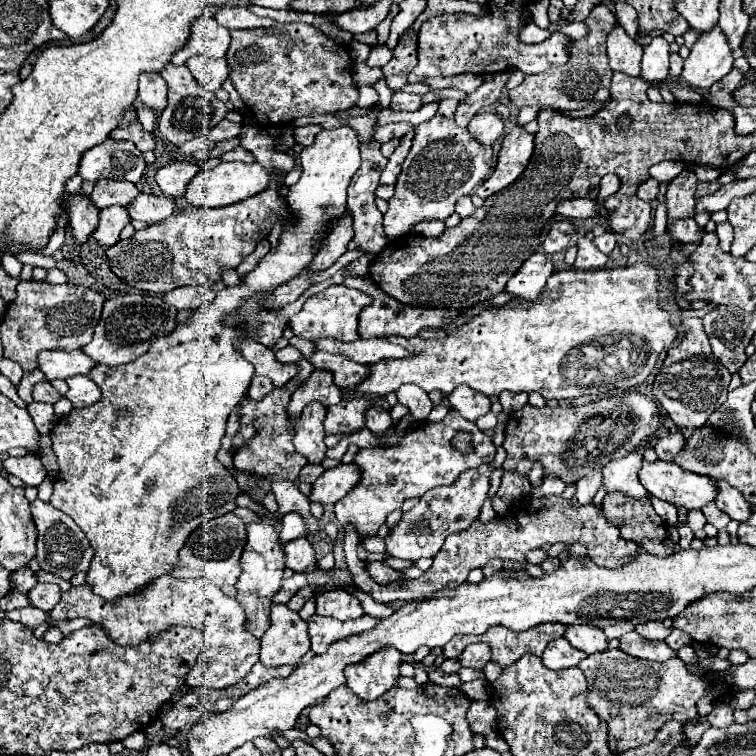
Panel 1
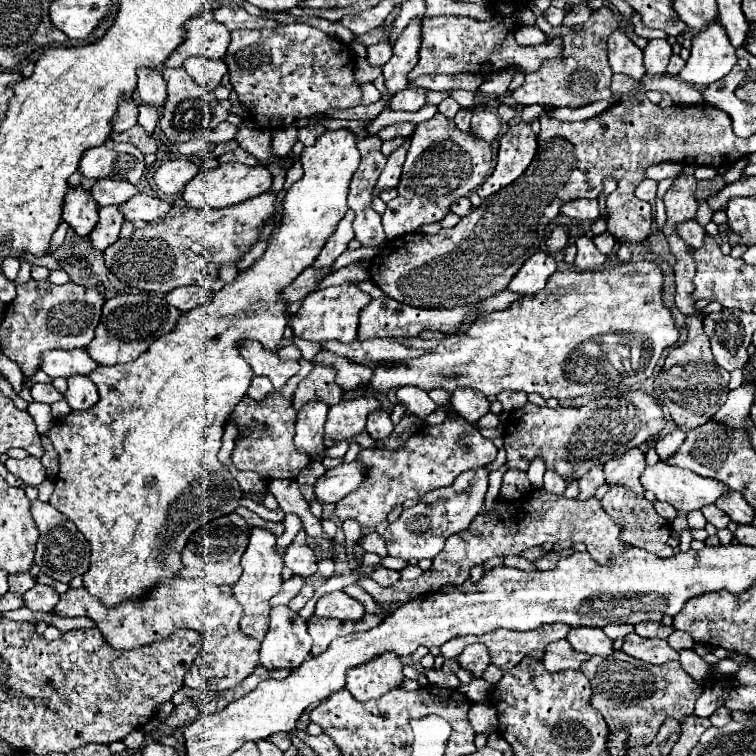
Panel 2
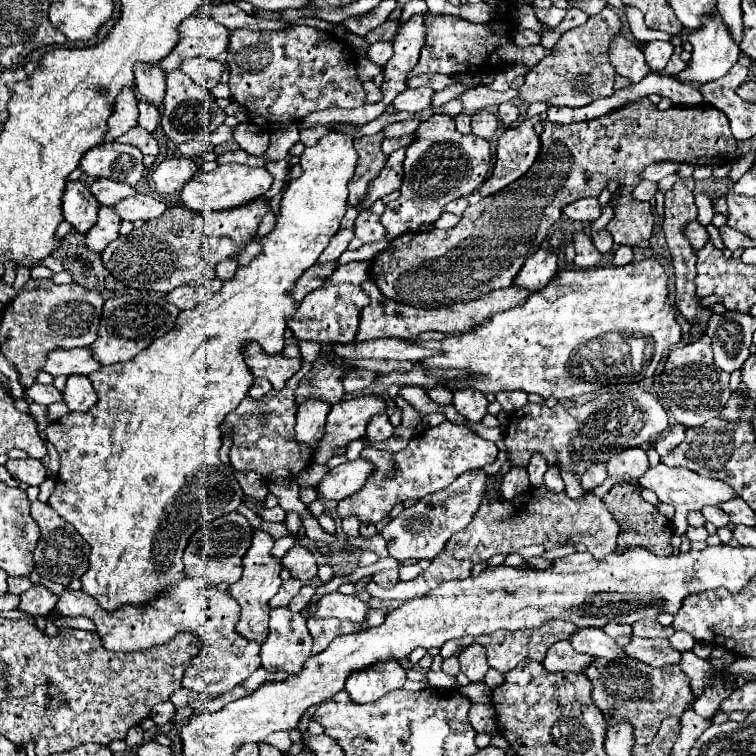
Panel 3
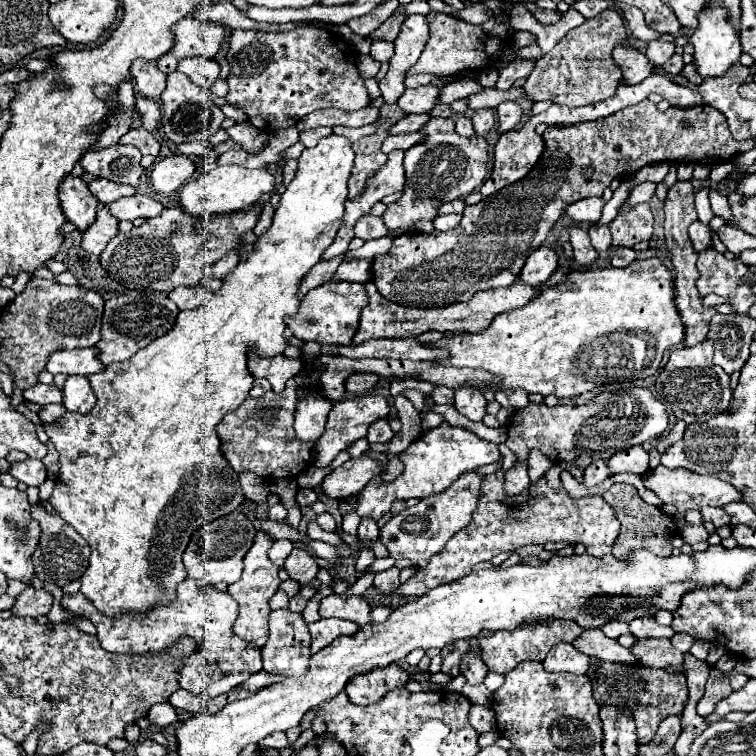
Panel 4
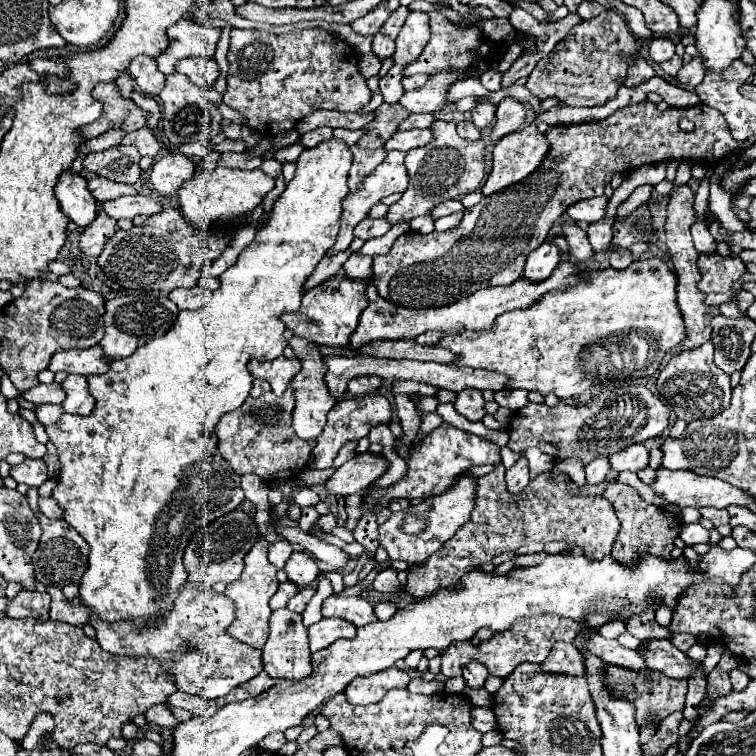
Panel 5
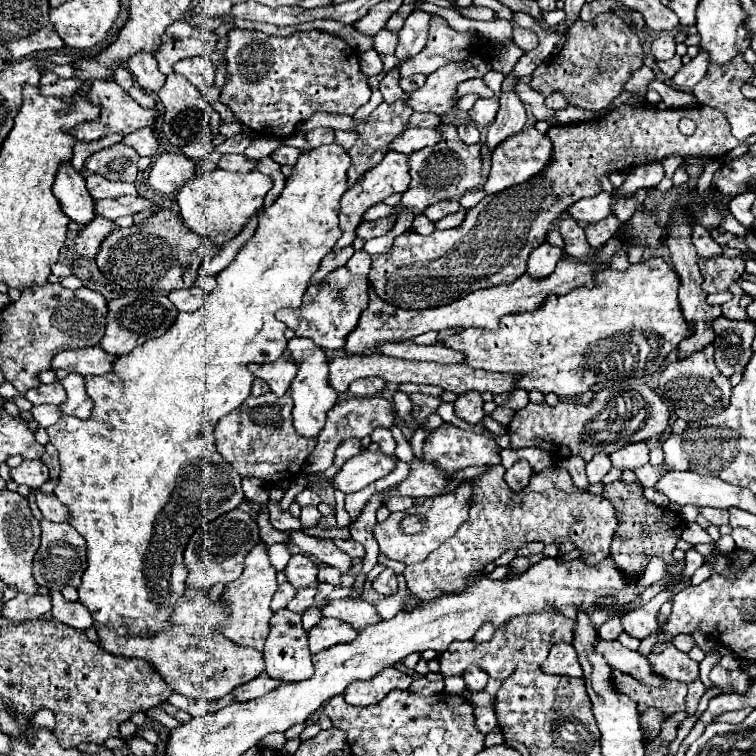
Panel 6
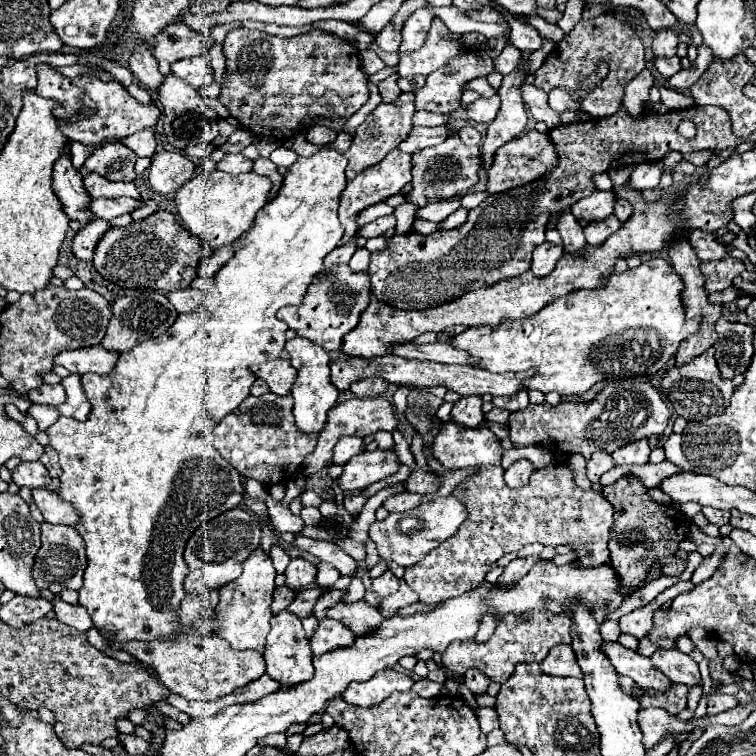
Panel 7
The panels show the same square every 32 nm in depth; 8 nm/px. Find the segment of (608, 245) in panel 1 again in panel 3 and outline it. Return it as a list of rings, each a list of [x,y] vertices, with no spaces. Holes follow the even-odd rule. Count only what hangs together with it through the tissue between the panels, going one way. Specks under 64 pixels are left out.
[[[592,230],[592,242],[594,242],[594,246],[602,254],[608,254],[614,248],[614,240],[612,240],[612,234],[608,230],[600,230],[600,232],[594,232]]]

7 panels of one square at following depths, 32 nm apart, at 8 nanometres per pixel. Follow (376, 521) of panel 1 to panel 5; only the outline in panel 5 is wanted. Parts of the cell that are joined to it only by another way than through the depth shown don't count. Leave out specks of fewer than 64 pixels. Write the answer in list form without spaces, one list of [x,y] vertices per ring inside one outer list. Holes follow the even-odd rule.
[[[444,422],[442,426],[434,428],[426,438],[422,438],[418,444],[412,444],[410,456],[404,458],[404,462],[408,466],[408,472],[396,484],[392,484],[388,488],[370,486],[368,494],[364,496],[362,508],[360,508],[362,514],[364,512],[380,514],[380,510],[388,508],[390,502],[396,498],[406,498],[406,500],[420,498],[422,500],[422,498],[428,498],[434,494],[442,494],[466,470],[470,470],[474,466],[482,466],[482,464],[500,464],[500,446],[496,446],[494,442],[488,442],[476,434],[458,430],[458,428]]]

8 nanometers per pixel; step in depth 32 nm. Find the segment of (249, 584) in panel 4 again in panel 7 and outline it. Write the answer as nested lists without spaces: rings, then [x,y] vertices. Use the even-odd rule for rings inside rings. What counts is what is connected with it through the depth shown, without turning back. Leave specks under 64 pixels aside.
[[[256,548],[256,552],[252,552],[252,556],[248,556],[248,560],[244,562],[244,572],[240,574],[240,578],[226,584],[220,590],[220,602],[218,602],[220,620],[216,620],[214,630],[218,636],[228,640],[232,648],[242,648],[242,650],[250,648],[260,654],[264,652],[266,636],[270,632],[270,618],[272,618],[270,602],[276,590],[274,578],[276,578],[276,570],[272,568],[270,558],[262,548]]]

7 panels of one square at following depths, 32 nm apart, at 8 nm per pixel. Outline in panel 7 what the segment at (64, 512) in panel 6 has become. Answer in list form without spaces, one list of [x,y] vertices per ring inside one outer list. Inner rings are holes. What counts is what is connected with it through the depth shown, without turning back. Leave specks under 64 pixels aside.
[[[38,488],[38,490],[32,490],[32,496],[34,496],[34,502],[40,508],[46,522],[68,524],[68,526],[74,526],[78,522],[78,516],[76,516],[72,504],[62,502],[60,496],[56,496],[56,492]]]

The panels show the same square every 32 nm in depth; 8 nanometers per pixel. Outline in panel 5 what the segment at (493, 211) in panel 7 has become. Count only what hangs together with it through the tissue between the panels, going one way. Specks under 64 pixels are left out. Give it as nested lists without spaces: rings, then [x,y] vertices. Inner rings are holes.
[[[650,100],[620,108],[604,120],[582,122],[582,124],[572,124],[572,126],[550,126],[546,130],[546,138],[548,138],[550,150],[548,150],[548,156],[544,158],[544,164],[540,164],[540,168],[536,168],[536,172],[532,172],[532,176],[528,176],[520,184],[514,184],[492,196],[484,196],[476,206],[466,208],[460,226],[446,230],[446,232],[434,230],[430,234],[418,234],[410,230],[402,234],[400,238],[396,238],[388,254],[376,256],[372,264],[370,282],[378,288],[378,294],[398,306],[430,308],[430,306],[448,306],[452,302],[472,296],[480,288],[508,286],[522,276],[528,254],[536,250],[548,238],[548,232],[552,224],[560,218],[560,214],[570,204],[578,202],[580,198],[602,194],[604,186],[612,180],[614,174],[628,174],[644,164],[665,162],[671,159],[693,160],[700,164],[708,164],[708,166],[720,164],[726,158],[730,158],[730,154],[734,154],[736,150],[746,150],[752,146],[752,142],[734,140],[724,120],[724,114],[716,112],[714,108],[698,104],[698,106],[684,108],[684,110],[668,108],[666,112],[660,112],[656,110],[656,104],[652,104]],[[682,116],[694,122],[692,132],[684,132],[678,126]]]

